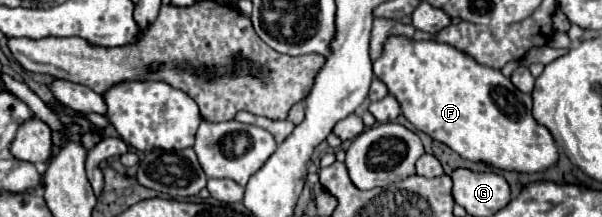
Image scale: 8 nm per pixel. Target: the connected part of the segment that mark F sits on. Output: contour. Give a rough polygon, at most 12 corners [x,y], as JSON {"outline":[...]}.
{"outline":[[389,36],[375,76],[473,162],[557,162],[531,96],[435,40]]}

